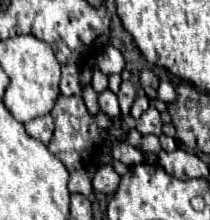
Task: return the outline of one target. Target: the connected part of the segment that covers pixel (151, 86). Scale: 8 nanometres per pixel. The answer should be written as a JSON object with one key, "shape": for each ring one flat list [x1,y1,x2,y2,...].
{"shape":[[143,69,139,73,139,81,143,91,147,93,147,97,157,97,157,85,159,85,159,77,151,71,151,69]]}

